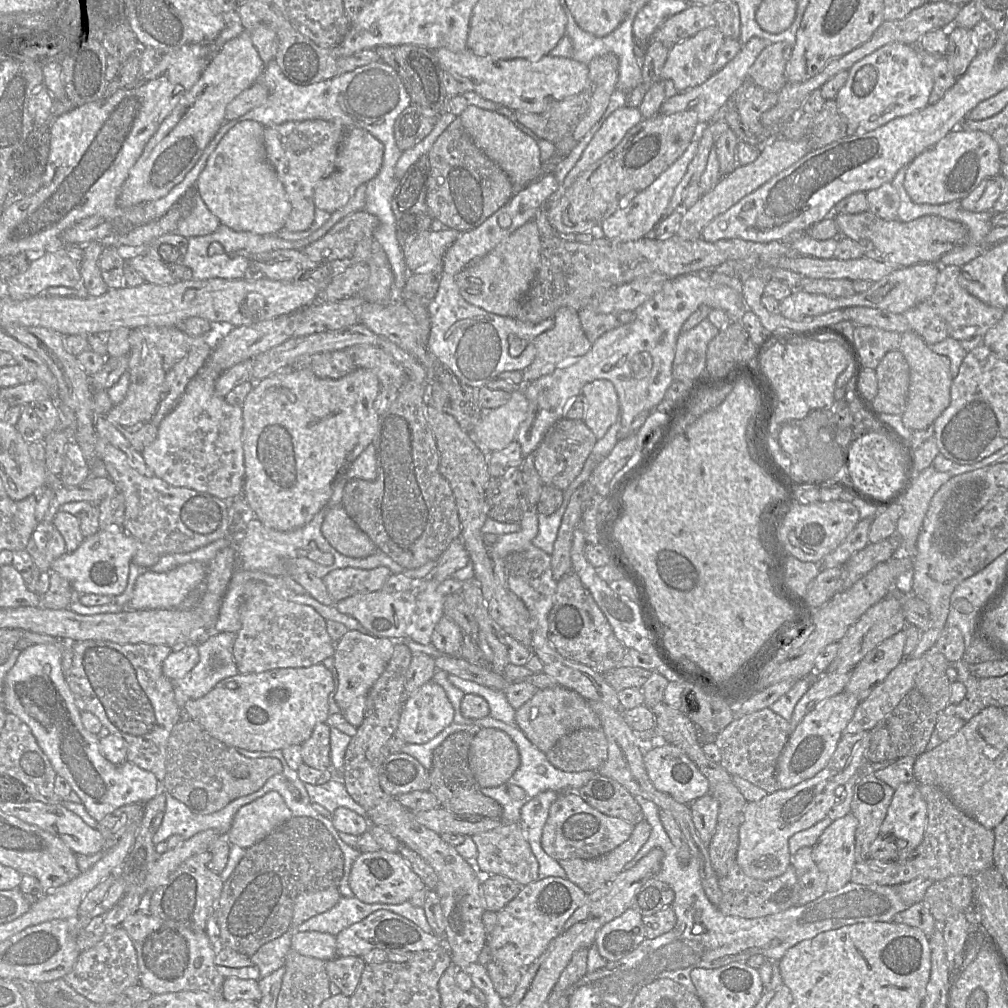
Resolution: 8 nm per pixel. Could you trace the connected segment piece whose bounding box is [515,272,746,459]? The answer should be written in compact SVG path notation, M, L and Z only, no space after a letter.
M688 273L669 279L659 292L636 308L636 319L633 322L621 324L619 327L603 334L584 356L563 363L563 366L558 366L551 374L542 376L530 383L525 383L524 387L519 386L528 400L527 416L521 423L515 437L515 440L521 446L523 459L538 448L548 429L564 417L569 403L581 394L583 386L589 382L597 379L607 379L613 383L619 398L619 421L622 427L622 437L640 413L652 411L660 404L667 389L675 381L672 375L672 364L676 344L681 334L682 325L689 316L701 305L707 305L711 309L726 311L730 317L730 322L741 322L741 317L746 310L741 293L725 285L712 285L708 280L707 273Z

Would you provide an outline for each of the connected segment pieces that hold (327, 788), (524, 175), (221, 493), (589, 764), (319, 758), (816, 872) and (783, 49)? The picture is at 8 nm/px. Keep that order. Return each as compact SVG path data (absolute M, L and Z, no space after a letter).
M335 775L328 782L321 785L304 783L310 801L327 809L331 818L339 807L348 808L357 814L367 817L365 809L348 793L341 775Z
M470 105L459 118L476 146L507 173L514 188L522 189L543 175L543 163L537 142L517 128L506 116L497 111Z
M201 369L197 373L174 409L160 422L156 438L144 448L142 456L154 475L169 485L191 488L230 502L241 496L244 483L242 407L230 405L216 394L216 380L208 371Z
M582 728L561 737L546 756L554 767L566 772L598 771L607 759L608 743L602 729Z
M327 723L317 724L301 747L304 764L319 770L331 769L330 726Z
M802 847L792 855L790 864L794 867L800 886L798 905L809 903L826 891L827 876L817 867L812 857L812 847Z
M786 42L768 44L749 70L749 78L766 91L778 93L787 83L785 68L792 46Z

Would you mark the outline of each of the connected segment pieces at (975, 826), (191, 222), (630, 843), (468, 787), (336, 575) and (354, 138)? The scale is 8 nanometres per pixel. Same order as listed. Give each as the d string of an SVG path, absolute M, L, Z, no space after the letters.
M919 784L927 805L927 823L920 845L904 861L868 859L856 863L850 882L861 885L898 885L917 878L941 881L951 876L972 877L994 867L994 834L960 811L937 787Z
M198 191L193 195L191 211L180 221L177 233L187 238L213 233L221 225L219 219L210 211Z
M644 819L634 826L631 836L612 851L592 859L571 858L557 860L566 872L566 878L581 888L587 895L604 886L625 869L625 865L633 859L640 848L648 840L651 833L650 824Z
M459 731L448 736L432 756L429 770L429 791L436 796L441 807L458 815L479 815L492 819L502 819L502 806L494 799L485 796L469 765L469 749L475 735Z
M385 566L374 569L345 567L332 570L322 580L336 603L358 592L381 590L390 574L390 569Z
M364 128L347 129L336 158L334 170L315 186L316 208L330 214L345 206L358 186L366 184L379 172L384 156L383 143Z

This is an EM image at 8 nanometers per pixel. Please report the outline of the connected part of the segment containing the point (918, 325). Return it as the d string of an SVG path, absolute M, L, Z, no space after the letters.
M926 301L907 310L903 316L908 321L911 331L918 334L929 346L949 337L945 321Z

